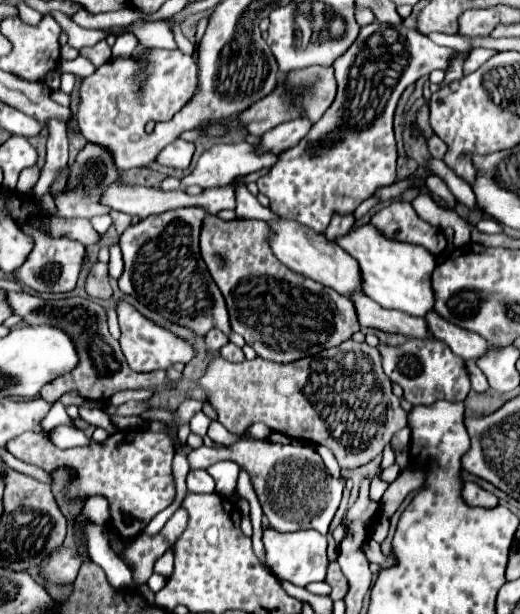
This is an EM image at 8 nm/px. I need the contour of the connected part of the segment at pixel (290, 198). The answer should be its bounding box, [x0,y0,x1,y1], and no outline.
[257,22,453,234]

